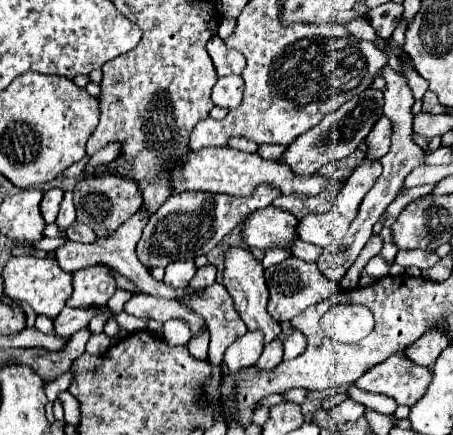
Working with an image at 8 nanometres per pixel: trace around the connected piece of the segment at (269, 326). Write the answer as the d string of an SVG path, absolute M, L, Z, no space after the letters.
M228 249L226 251L226 269L224 269L224 287L228 289L228 293L234 299L234 309L240 315L240 319L244 321L244 325L248 327L248 331L262 331L264 333L264 343L272 343L274 339L278 339L280 335L280 323L274 321L268 311L266 311L266 303L268 303L268 289L264 283L264 275L262 275L264 267L262 263L258 263L252 253L244 251L244 249Z

